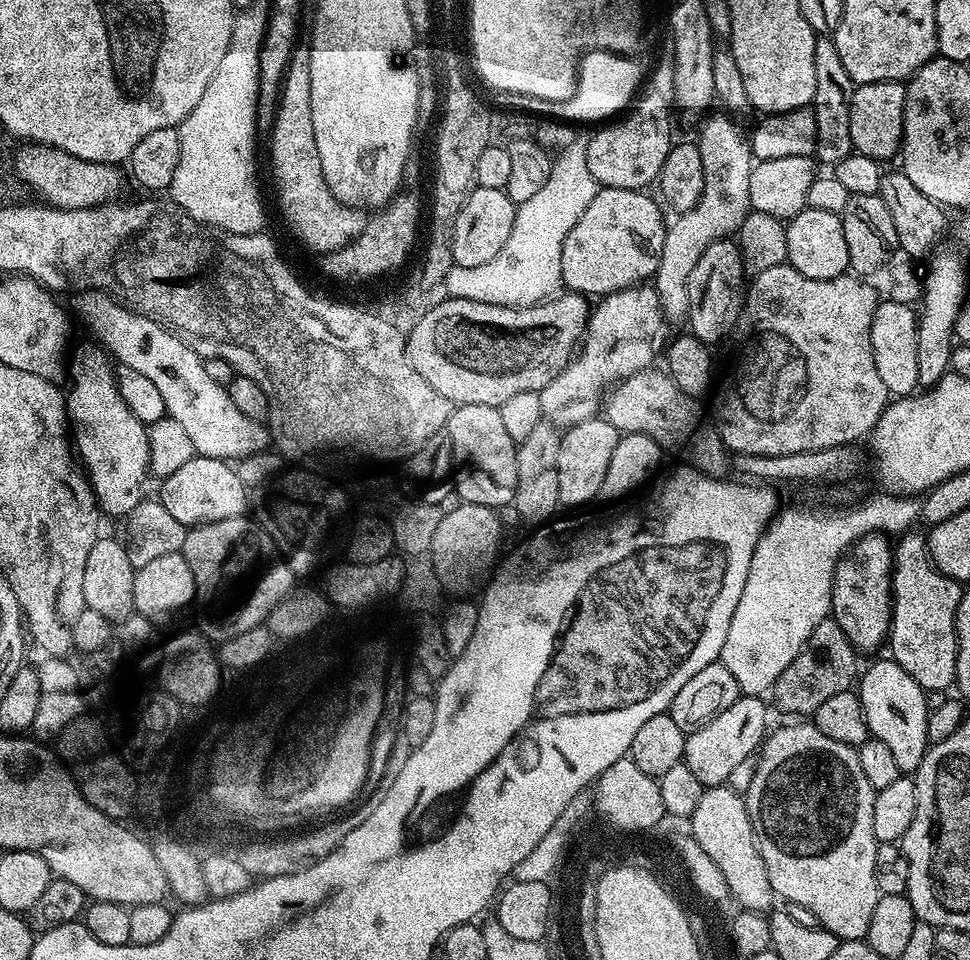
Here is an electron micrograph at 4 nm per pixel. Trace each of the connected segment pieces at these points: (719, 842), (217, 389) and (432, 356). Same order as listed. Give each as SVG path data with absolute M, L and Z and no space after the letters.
M705 788L698 807L690 818L692 837L714 858L718 870L722 870L722 878L726 878L728 895L740 903L741 909L749 912L767 913L773 907L774 893L770 886L770 878L766 874L766 866L762 862L762 854L756 845L756 835L750 822L750 814L744 805L744 797L732 788Z
M84 290L79 296L81 316L102 340L100 342L113 361L130 370L138 370L138 374L146 374L146 378L158 386L162 402L166 402L168 416L186 429L190 442L194 442L197 456L239 462L269 447L269 429L259 420L246 418L246 414L242 414L242 410L230 402L227 387L214 382L214 378L210 378L210 373L206 371L205 357L186 346L182 338L158 322L131 312L125 304L106 292Z
M570 291L525 308L444 298L407 333L408 364L453 405L499 408L513 394L541 392L562 374L578 351L589 311L589 297Z

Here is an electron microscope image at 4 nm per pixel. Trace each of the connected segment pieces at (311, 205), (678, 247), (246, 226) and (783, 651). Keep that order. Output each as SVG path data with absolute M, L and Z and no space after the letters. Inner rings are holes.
M292 49L284 83L278 93L276 119L272 121L272 176L276 179L276 200L288 228L313 254L338 251L356 237L356 212L344 212L336 204L333 185L324 176L322 164L316 164L312 148L315 124L308 124L308 56Z
M709 115L703 121L705 124L700 128L698 143L702 154L702 178L704 179L702 194L694 207L679 213L675 217L676 221L673 224L671 221L667 225L664 233L662 258L658 262L658 270L654 277L654 287L657 294L660 295L660 304L663 306L664 315L669 321L683 321L688 315L688 283L690 282L690 274L694 271L694 265L698 263L698 258L702 258L702 250L706 250L706 246L710 246L712 242L718 242L739 233L742 222L748 217L748 213L752 211L752 203L750 202L750 174L754 163L752 145L746 132L743 132L732 121L735 119L731 115L720 115L724 116Z
M253 2L232 17L230 46L206 85L198 106L180 125L182 154L170 199L190 218L234 234L264 232L264 204L256 185L256 106L260 98L260 51L268 28L267 3Z
M879 494L880 496L872 496L869 500L864 500L861 504L856 504L853 508L816 508L811 512L808 508L788 508L779 513L769 524L768 529L760 535L758 546L754 550L754 558L750 558L750 570L746 574L746 586L742 586L742 598L738 598L738 610L734 610L734 618L730 618L730 634L726 634L726 642L720 651L719 663L726 666L726 670L730 670L730 674L734 674L734 678L738 682L741 693L763 697L765 693L773 687L773 684L783 674L796 655L804 648L804 644L814 633L814 628L822 623L823 620L829 619L832 611L832 583L834 582L834 570L838 566L838 562L842 559L845 552L852 547L856 541L861 540L863 536L868 536L872 532L881 534L903 534L913 527L912 523L920 520L921 501L914 496L893 496L891 494Z

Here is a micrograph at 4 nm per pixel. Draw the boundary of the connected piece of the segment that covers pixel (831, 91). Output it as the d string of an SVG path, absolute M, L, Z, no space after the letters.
M817 39L814 46L814 98L810 107L814 114L814 126L818 126L814 156L821 165L835 166L854 151L850 138L850 102L853 87L850 74L846 74L846 66L842 66L842 57L838 55L835 39Z

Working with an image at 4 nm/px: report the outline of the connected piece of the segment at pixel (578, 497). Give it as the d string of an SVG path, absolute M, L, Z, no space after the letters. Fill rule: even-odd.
M593 418L575 424L561 435L558 446L558 498L561 505L588 504L599 497L606 470L610 470L610 458L614 458L614 446L618 446L621 433L603 418Z

